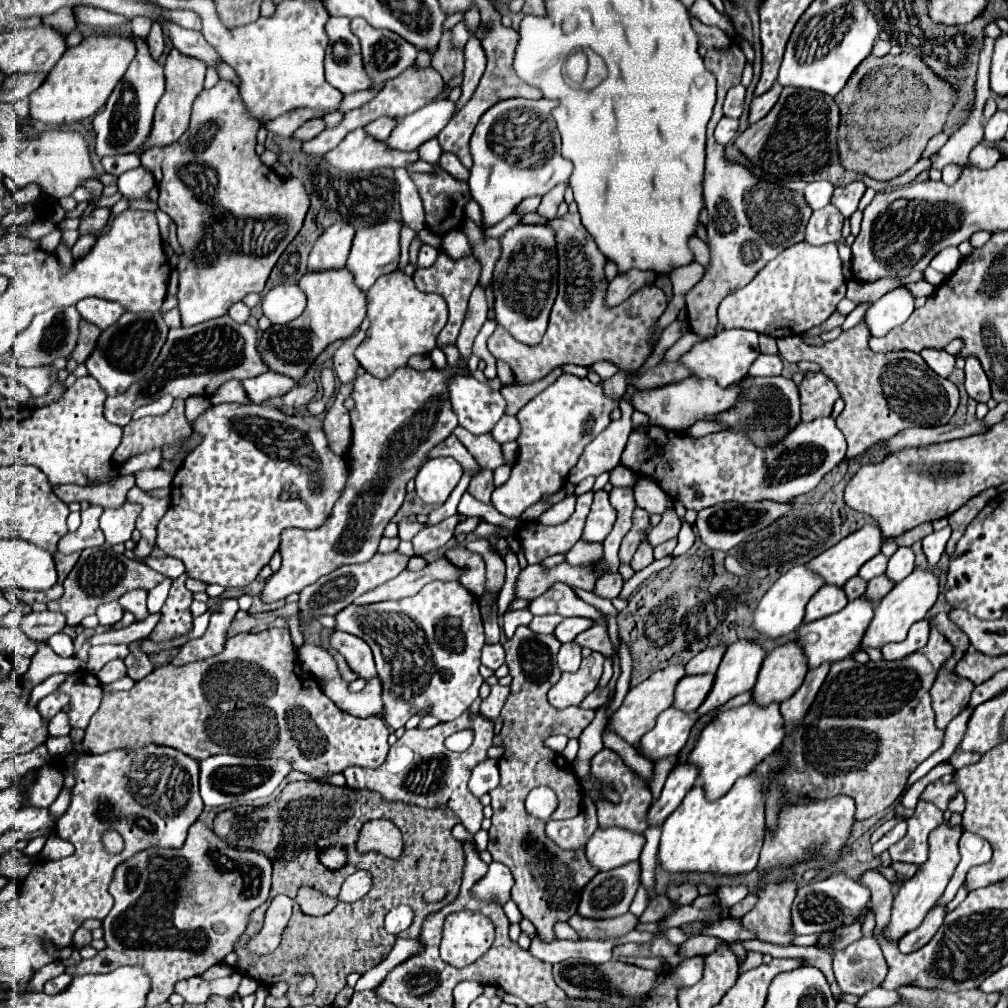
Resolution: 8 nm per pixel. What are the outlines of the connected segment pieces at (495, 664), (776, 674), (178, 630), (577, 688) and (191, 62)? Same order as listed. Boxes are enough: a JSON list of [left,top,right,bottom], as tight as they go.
[[481,644,505,670],[751,642,807,706],[149,572,193,642],[549,652,603,710],[137,48,205,156]]

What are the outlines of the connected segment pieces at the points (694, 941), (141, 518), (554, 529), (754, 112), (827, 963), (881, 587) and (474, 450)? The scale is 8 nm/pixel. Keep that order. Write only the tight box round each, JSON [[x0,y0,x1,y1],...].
[[678,936,728,958],[127,486,169,562],[517,492,593,564],[749,84,783,124],[736,940,841,998],[865,576,893,602],[453,428,505,470]]

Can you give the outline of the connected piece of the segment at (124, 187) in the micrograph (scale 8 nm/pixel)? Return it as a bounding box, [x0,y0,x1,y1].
[119,166,155,200]

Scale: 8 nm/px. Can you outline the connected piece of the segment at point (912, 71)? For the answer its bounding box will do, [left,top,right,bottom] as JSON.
[835,52,953,182]

